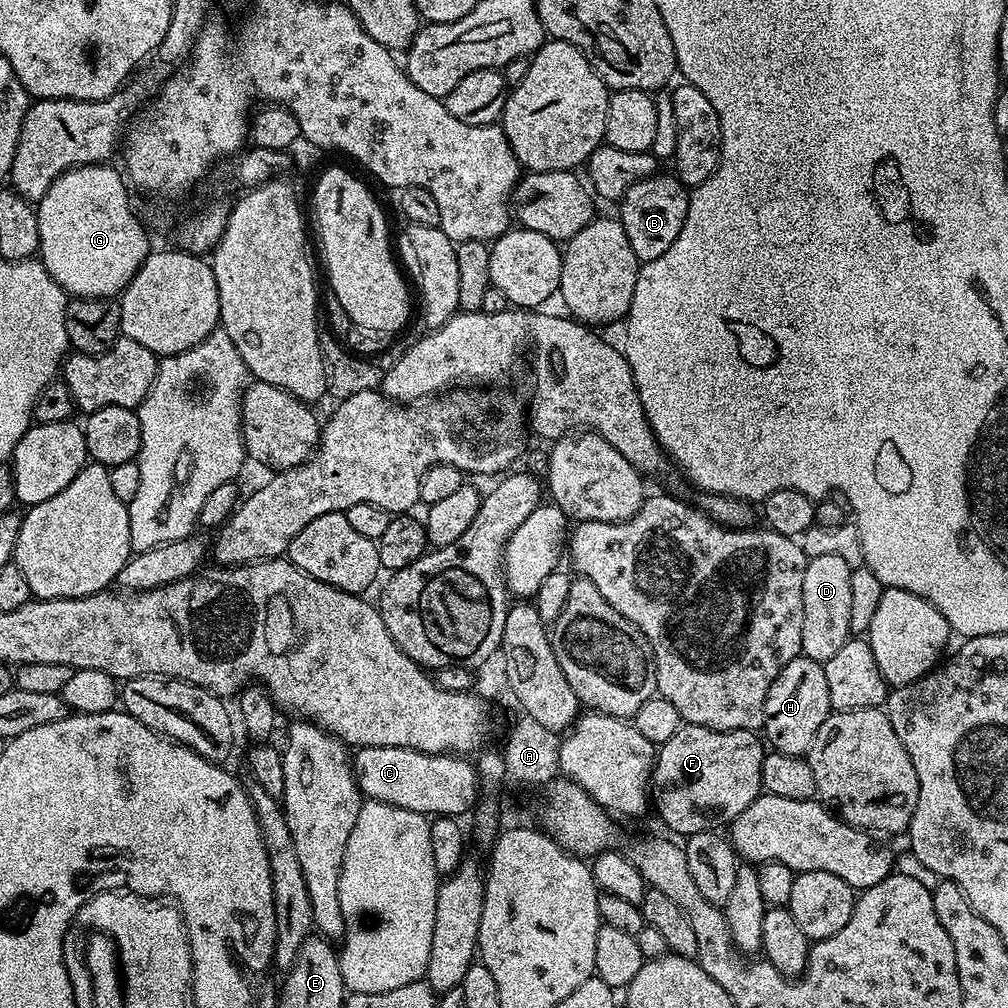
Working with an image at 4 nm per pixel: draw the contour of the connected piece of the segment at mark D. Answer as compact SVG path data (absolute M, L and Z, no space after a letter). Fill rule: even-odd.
M822 554L821 556L809 559L806 566L806 575L802 577L802 646L801 653L809 656L810 659L818 663L826 663L853 635L850 628L850 578L853 569L835 554Z

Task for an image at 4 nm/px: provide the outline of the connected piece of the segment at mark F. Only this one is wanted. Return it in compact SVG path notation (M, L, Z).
M681 723L678 734L670 742L659 745L656 764L652 768L650 796L654 801L654 812L672 833L687 838L699 832L719 829L719 824L731 825L732 821L754 802L762 792L762 762L766 755L766 744L756 732L730 730L719 732L706 726Z

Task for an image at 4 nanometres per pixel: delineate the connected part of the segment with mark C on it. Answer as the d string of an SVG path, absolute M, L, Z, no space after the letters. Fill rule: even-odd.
M370 746L369 748L357 748L354 755L351 757L350 763L352 765L352 772L356 776L356 785L360 787L361 797L377 800L383 804L390 806L398 806L402 810L414 810L415 812L422 812L425 814L435 814L436 816L455 816L457 818L463 817L463 812L471 813L475 809L477 802L477 773L471 759L454 756L451 754L426 754L418 750L410 750L409 748L399 748L398 746Z

